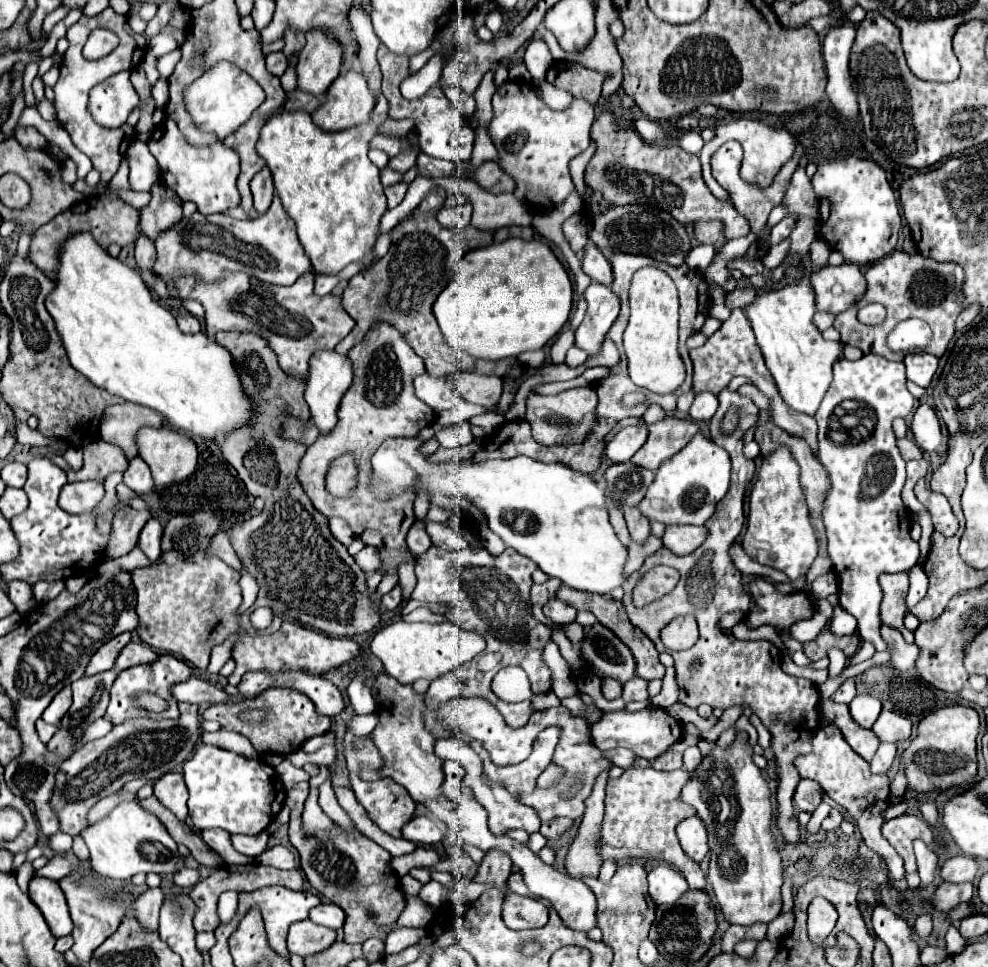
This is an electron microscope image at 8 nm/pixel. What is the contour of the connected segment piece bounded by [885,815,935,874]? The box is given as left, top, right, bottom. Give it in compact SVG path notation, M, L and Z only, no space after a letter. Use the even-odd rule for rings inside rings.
M901 815L891 821L885 821L887 825L887 839L892 839L892 846L903 858L906 874L915 871L915 855L913 852L913 839L923 839L927 845L935 841L931 825L927 825L925 819L917 815Z

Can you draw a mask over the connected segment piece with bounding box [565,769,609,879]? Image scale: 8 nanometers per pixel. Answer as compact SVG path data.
M605 769L601 775L597 775L597 781L593 785L591 795L585 799L585 815L579 823L577 831L577 841L569 847L567 857L565 857L565 871L571 877L577 879L587 879L587 877L597 877L601 859L597 855L597 833L603 821L603 799L605 799L605 785L607 785L609 769Z

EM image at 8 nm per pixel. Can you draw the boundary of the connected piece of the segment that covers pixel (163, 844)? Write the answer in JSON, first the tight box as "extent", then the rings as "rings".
{"extent":[83,801,179,881],"rings":[[[137,801],[117,805],[103,821],[89,825],[83,833],[83,839],[91,851],[91,867],[101,877],[129,881],[135,873],[175,873],[179,863],[177,843],[171,839],[163,823],[141,809]]]}

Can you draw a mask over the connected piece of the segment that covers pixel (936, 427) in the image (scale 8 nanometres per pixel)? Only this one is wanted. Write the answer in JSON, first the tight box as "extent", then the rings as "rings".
{"extent":[911,403,941,453],"rings":[[[921,403],[915,409],[913,421],[911,421],[911,433],[913,433],[913,439],[915,439],[915,443],[921,451],[931,453],[939,447],[941,425],[939,425],[939,419],[937,419],[935,411],[927,403]]]}

